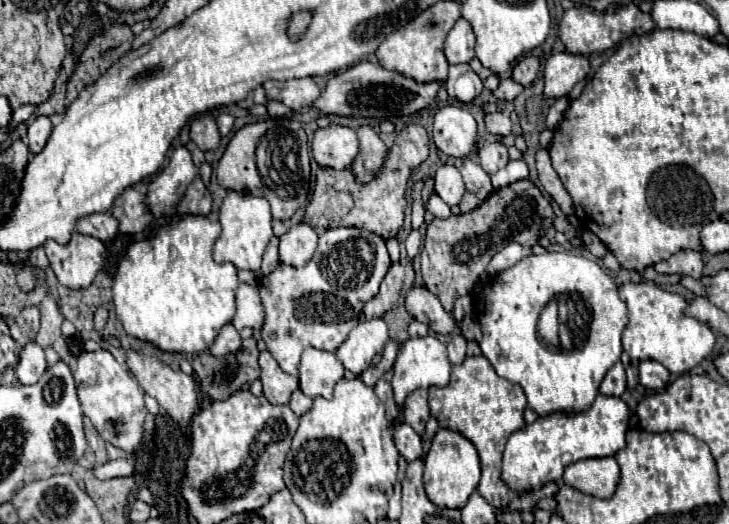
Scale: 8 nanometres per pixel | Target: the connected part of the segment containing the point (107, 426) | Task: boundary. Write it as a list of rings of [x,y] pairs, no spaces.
[[[98,350],[82,352],[78,356],[74,366],[74,380],[82,412],[90,418],[96,432],[116,448],[136,454],[142,448],[144,420],[148,414],[144,404],[144,390],[140,388],[136,378],[122,364],[118,364],[108,350]]]

